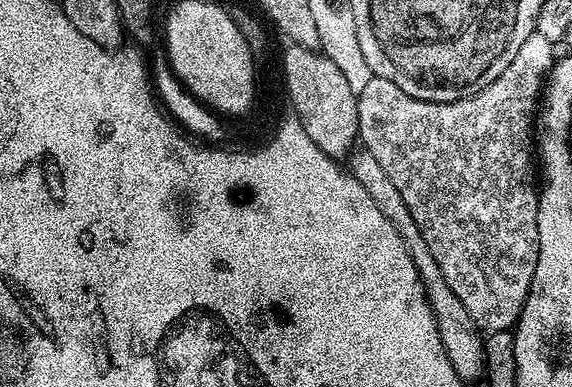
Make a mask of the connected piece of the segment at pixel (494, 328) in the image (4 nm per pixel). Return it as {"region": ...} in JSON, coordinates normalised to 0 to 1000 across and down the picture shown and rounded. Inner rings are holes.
{"region":[[[934,80],[916,109],[916,119],[909,119],[902,150],[895,150],[895,160],[888,160],[881,191],[874,191],[874,202],[867,202],[867,212],[860,212],[841,227],[832,243],[813,248],[797,264],[755,264],[753,258],[720,253],[720,243],[706,243],[706,233],[699,233],[699,222],[692,222],[692,212],[678,212],[678,202],[664,202],[656,194],[649,194],[643,222],[636,222],[636,233],[626,238],[626,362],[631,380],[647,390],[650,406],[664,419],[678,457],[685,460],[687,478],[706,512],[706,527],[720,558],[720,571],[727,574],[741,625],[747,628],[750,654],[762,672],[769,705],[776,713],[776,726],[783,729],[792,757],[804,770],[811,798],[823,814],[825,829],[843,863],[885,858],[897,850],[899,840],[906,835],[906,817],[913,806],[920,762],[930,739],[930,718],[944,656],[944,605],[941,602],[942,488],[937,483],[935,426],[934,434],[927,426],[927,382],[930,393],[930,333],[937,320],[937,282],[942,276],[944,251],[951,238],[951,199],[970,163],[965,145],[965,109],[958,109],[958,98],[951,98],[942,83]]]}

